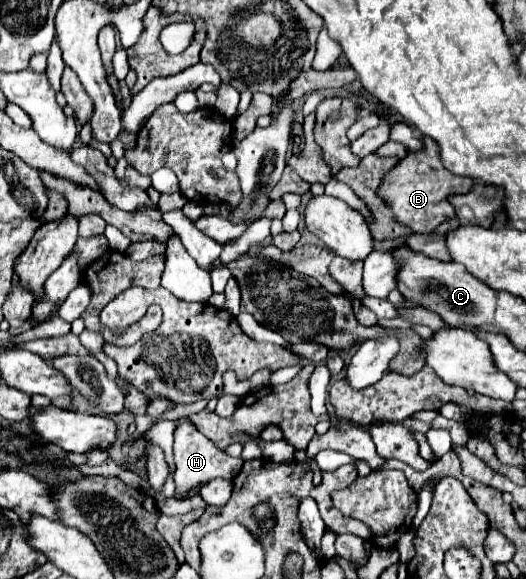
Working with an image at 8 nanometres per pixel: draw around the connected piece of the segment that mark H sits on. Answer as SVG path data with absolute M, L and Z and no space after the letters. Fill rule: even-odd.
M182 421L176 431L174 431L174 461L176 461L176 489L178 491L188 491L196 485L208 483L216 477L224 477L224 479L232 479L234 475L238 475L238 471L242 469L242 459L234 459L228 453L224 453L222 449L218 449L206 435L202 435L190 421Z

